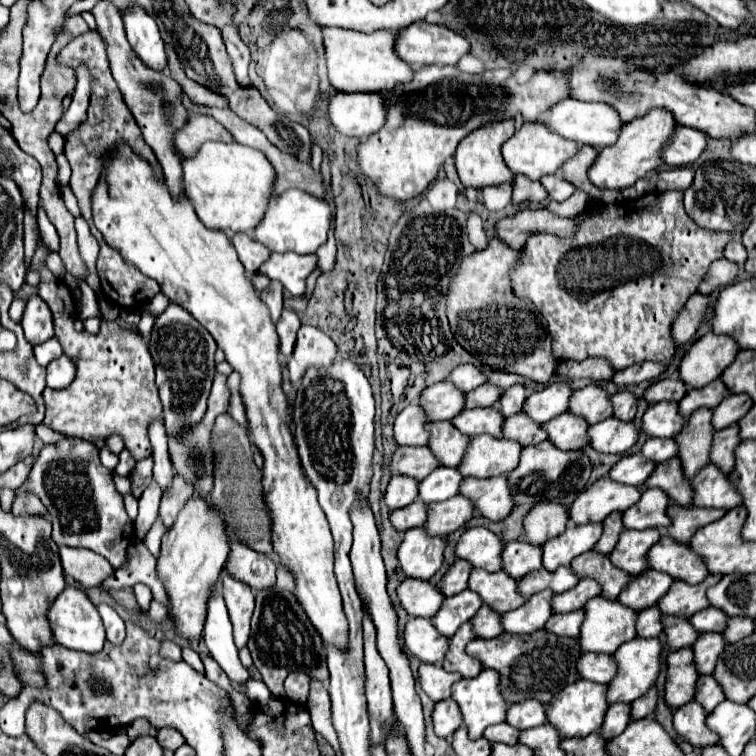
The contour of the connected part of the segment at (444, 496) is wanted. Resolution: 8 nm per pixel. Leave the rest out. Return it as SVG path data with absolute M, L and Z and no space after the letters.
M441 466L435 472L431 472L425 480L419 484L419 496L427 504L443 502L459 494L459 486L463 482L463 476L457 468Z

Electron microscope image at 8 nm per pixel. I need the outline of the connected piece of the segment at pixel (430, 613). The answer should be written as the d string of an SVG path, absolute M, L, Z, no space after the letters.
M407 578L397 588L399 600L409 616L421 616L421 618L433 618L437 614L437 608L441 608L445 596L441 590L431 584L429 580L417 580Z

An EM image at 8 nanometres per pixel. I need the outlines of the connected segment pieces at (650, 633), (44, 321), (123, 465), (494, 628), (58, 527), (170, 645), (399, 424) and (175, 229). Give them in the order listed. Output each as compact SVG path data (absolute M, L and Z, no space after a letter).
M657 606L641 610L639 618L637 618L637 636L643 636L643 638L661 636L661 632L663 632L661 618L663 618L663 614Z
M33 296L33 298L27 302L27 308L25 308L21 326L23 326L23 330L25 330L27 342L33 344L33 346L43 344L43 342L47 342L49 338L55 336L51 310L49 310L49 306L47 306L39 296Z
M123 450L123 452L119 454L119 464L117 464L117 468L115 468L113 472L119 474L119 476L123 476L123 478L129 478L131 472L133 472L133 468L135 468L133 456L131 456L127 450Z
M487 604L479 608L479 612L473 616L473 630L477 638L495 638L503 634L503 624L501 624L501 614L493 612Z
M67 436L55 444L45 444L33 464L33 470L21 492L35 492L45 504L53 522L53 540L71 548L87 548L111 562L113 568L123 566L127 558L131 520L127 518L123 498L115 488L111 470L99 462L95 444Z
M163 640L163 644L161 644L161 654L163 654L165 658L175 660L175 662L181 660L181 648L179 648L175 642L169 642L169 640Z
M409 404L395 418L395 440L397 440L397 444L399 446L423 446L423 444L427 444L429 442L429 432L425 428L427 424L429 424L429 418L425 416L425 410L419 404Z
M125 140L117 144L103 156L103 172L97 182L97 188L91 198L93 222L95 228L103 234L105 242L117 250L123 260L133 264L141 274L159 282L161 292L169 302L185 308L205 330L215 338L217 346L225 352L225 360L241 374L241 396L247 408L249 434L253 446L257 446L265 458L263 464L263 492L267 506L273 516L273 546L281 558L281 564L289 568L295 578L295 594L299 604L307 612L309 620L323 636L325 644L337 644L345 648L347 644L347 618L341 606L341 594L333 574L333 538L329 532L329 522L317 502L315 488L307 482L301 470L297 448L289 432L287 400L281 390L281 362L279 362L279 340L275 324L269 318L269 310L259 300L259 294L253 290L253 284L245 278L243 264L239 262L235 248L221 230L211 230L201 224L191 202L185 196L173 198L167 184L155 174L153 164L143 156L135 154Z

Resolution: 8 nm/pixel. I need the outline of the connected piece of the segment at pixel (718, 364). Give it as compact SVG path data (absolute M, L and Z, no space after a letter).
M709 332L683 356L679 376L689 388L707 386L721 376L721 372L735 360L737 352L739 348L731 336L717 336Z

